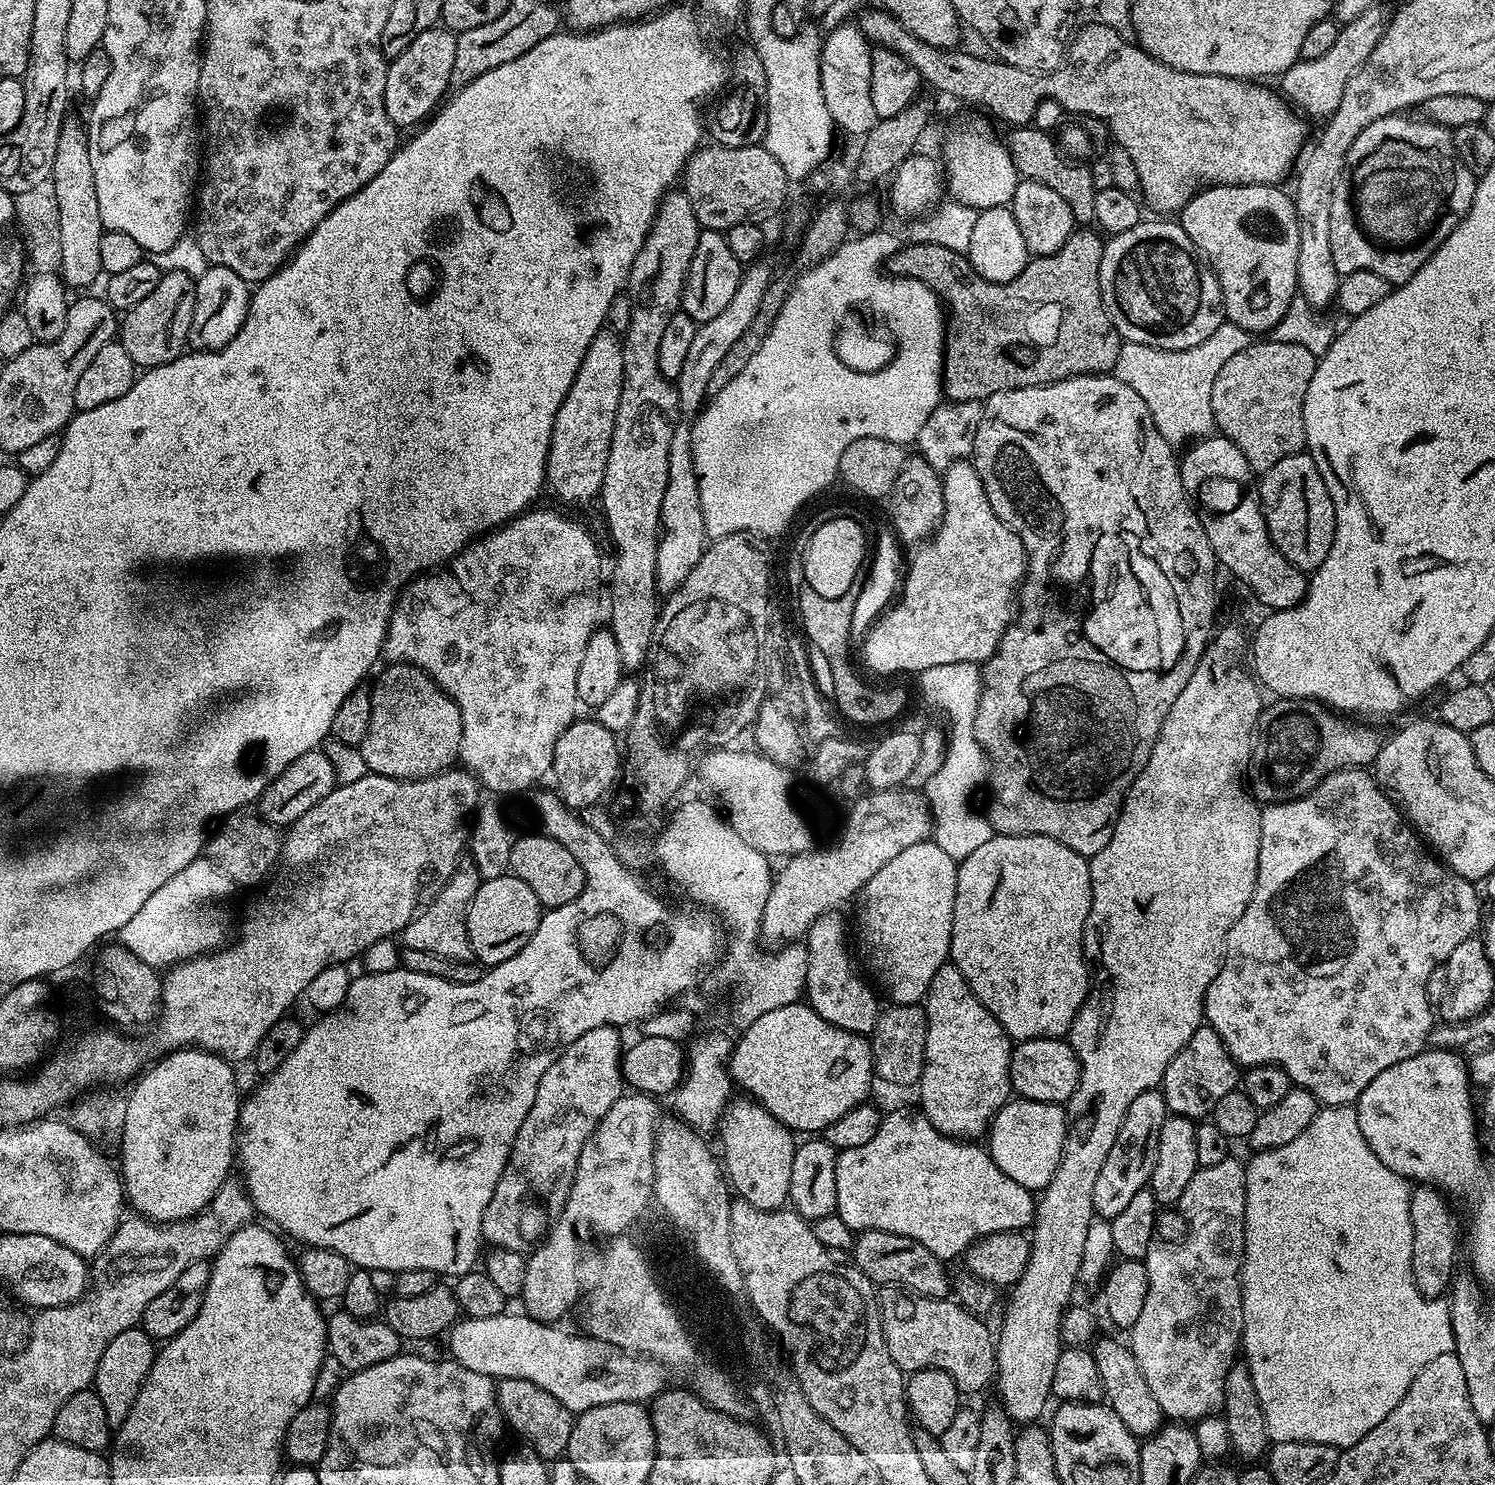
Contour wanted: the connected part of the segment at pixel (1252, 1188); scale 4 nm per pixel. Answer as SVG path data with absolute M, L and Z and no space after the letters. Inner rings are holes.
M1347 1104L1321 1107L1314 1122L1310 1122L1310 1126L1306 1126L1306 1130L1302 1130L1302 1134L1294 1138L1294 1142L1257 1152L1251 1158L1253 1160L1247 1161L1244 1170L1244 1267L1240 1270L1244 1311L1242 1356L1250 1370L1254 1390L1258 1390L1262 1414L1266 1414L1269 1441L1278 1444L1318 1442L1343 1450L1366 1438L1366 1434L1370 1434L1370 1430L1374 1430L1374 1426L1378 1426L1378 1422L1382 1422L1382 1418L1386 1418L1386 1414L1390 1414L1390 1410L1394 1410L1394 1406L1398 1406L1398 1402L1406 1398L1414 1378L1422 1374L1422 1366L1427 1366L1429 1362L1434 1362L1434 1358L1455 1349L1452 1310L1447 1299L1423 1296L1414 1282L1414 1230L1410 1222L1412 1188L1409 1181L1394 1174L1394 1170L1387 1168L1374 1154L1374 1150L1370 1150L1366 1138L1362 1138L1355 1107Z

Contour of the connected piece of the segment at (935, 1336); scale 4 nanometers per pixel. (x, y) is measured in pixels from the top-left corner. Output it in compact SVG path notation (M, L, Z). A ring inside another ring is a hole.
M888 1286L879 1293L880 1321L884 1331L884 1341L890 1358L904 1374L921 1372L923 1368L937 1368L950 1378L954 1378L961 1393L980 1392L987 1384L993 1383L996 1374L996 1342L994 1332L983 1324L984 1320L975 1312L970 1312L952 1298L918 1296L895 1286Z

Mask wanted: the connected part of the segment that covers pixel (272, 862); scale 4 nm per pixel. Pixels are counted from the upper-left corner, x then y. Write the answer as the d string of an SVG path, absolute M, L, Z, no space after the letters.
M241 810L231 813L219 825L220 829L213 831L206 841L206 858L218 866L224 874L232 879L233 885L260 884L273 875L280 862L282 847L282 832L277 825L266 822L264 817L251 811Z

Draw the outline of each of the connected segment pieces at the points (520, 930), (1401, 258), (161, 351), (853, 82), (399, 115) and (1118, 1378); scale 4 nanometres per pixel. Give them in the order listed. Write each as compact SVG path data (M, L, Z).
M505 874L489 880L481 879L466 914L466 930L473 957L485 966L514 958L514 954L518 954L518 950L530 942L534 930L538 930L541 915L542 906L534 890L530 890L522 878Z
M1412 114L1383 116L1370 122L1370 126L1366 126L1352 137L1352 145L1344 159L1344 175L1336 183L1334 203L1330 206L1330 250L1334 253L1334 270L1338 270L1340 277L1354 274L1354 270L1370 270L1374 274L1382 274L1382 278L1386 278L1394 286L1405 284L1435 254L1437 246L1463 222L1464 215L1470 210L1478 176L1468 169L1463 156L1460 155L1453 129L1444 128L1427 118L1419 119L1415 120Z
M165 271L154 291L142 298L138 306L127 309L118 324L118 343L136 364L137 369L147 370L166 366L189 347L190 322L194 318L196 281L186 273Z
M856 22L842 23L827 35L820 46L820 81L822 98L826 98L826 110L830 110L832 123L837 129L862 138L874 130L878 119L874 101L870 98L873 45Z
M433 26L422 30L422 34L418 34L418 38L414 38L406 50L402 50L402 54L391 57L386 74L384 105L390 122L394 122L397 129L411 129L427 121L437 105L445 99L452 82L456 37L457 33L450 28Z
M1120 1340L1095 1341L1096 1348L1091 1349L1093 1358L1098 1362L1098 1374L1103 1399L1122 1418L1126 1430L1138 1438L1156 1435L1165 1423L1166 1417L1162 1406L1154 1399L1150 1386L1146 1386L1146 1378L1142 1378L1142 1366L1138 1366L1138 1358L1134 1358L1131 1347Z

